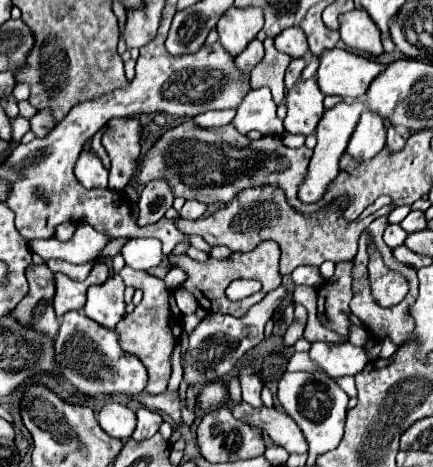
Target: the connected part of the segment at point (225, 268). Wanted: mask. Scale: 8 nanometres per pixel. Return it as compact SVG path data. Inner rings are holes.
M261 241L253 251L247 251L247 253L233 253L231 257L227 259L209 259L207 263L197 263L193 261L189 255L185 253L169 253L167 255L167 261L173 265L173 267L179 267L187 273L187 279L181 283L181 287L185 291L189 291L191 295L195 295L195 299L199 301L199 305L209 311L209 313L229 313L233 317L241 317L241 313L245 313L245 309L249 309L251 305L259 303L269 291L277 289L281 285L281 275L279 275L279 247L273 243L273 241ZM235 279L257 279L261 281L261 291L251 295L251 297L245 297L241 301L229 301L227 295L225 295L225 289L231 281Z

